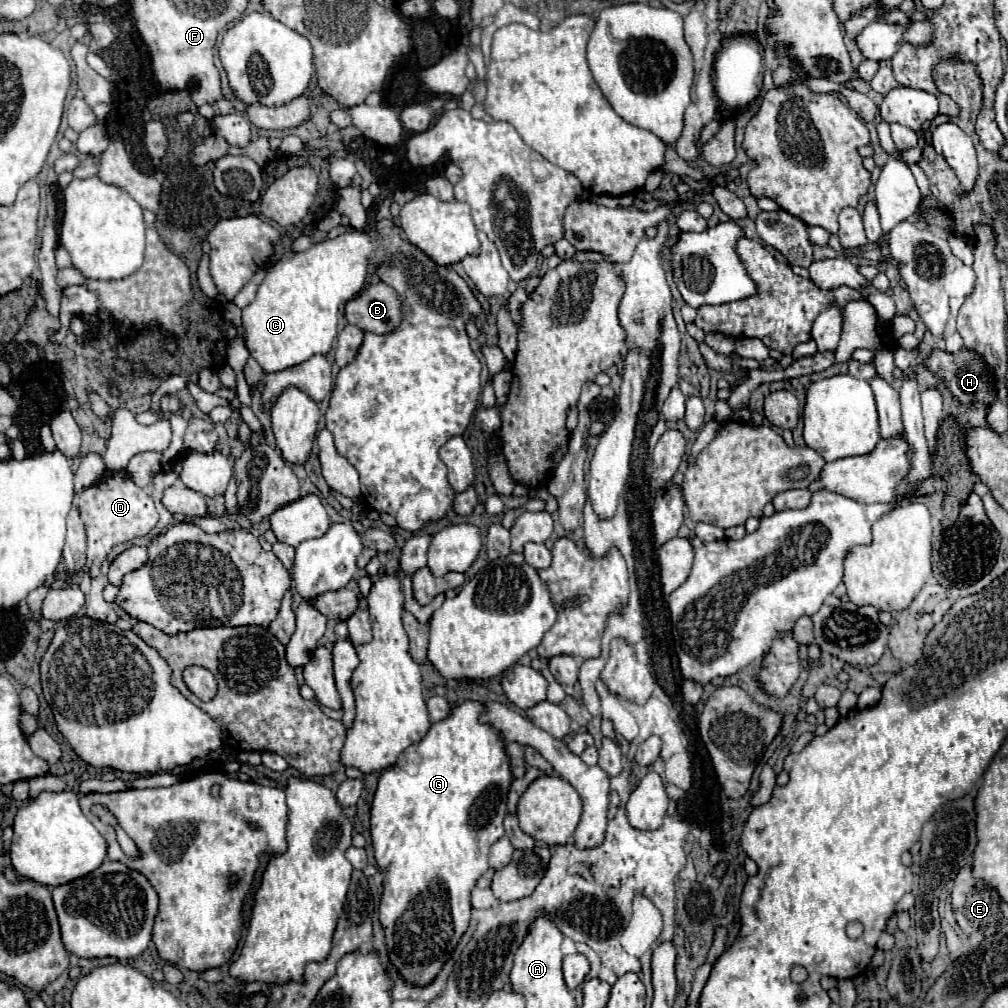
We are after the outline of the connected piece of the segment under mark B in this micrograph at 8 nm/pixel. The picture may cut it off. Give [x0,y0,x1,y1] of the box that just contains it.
[345,282,401,334]

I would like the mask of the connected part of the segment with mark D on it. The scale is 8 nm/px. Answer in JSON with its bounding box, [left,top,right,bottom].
[77,472,157,570]

